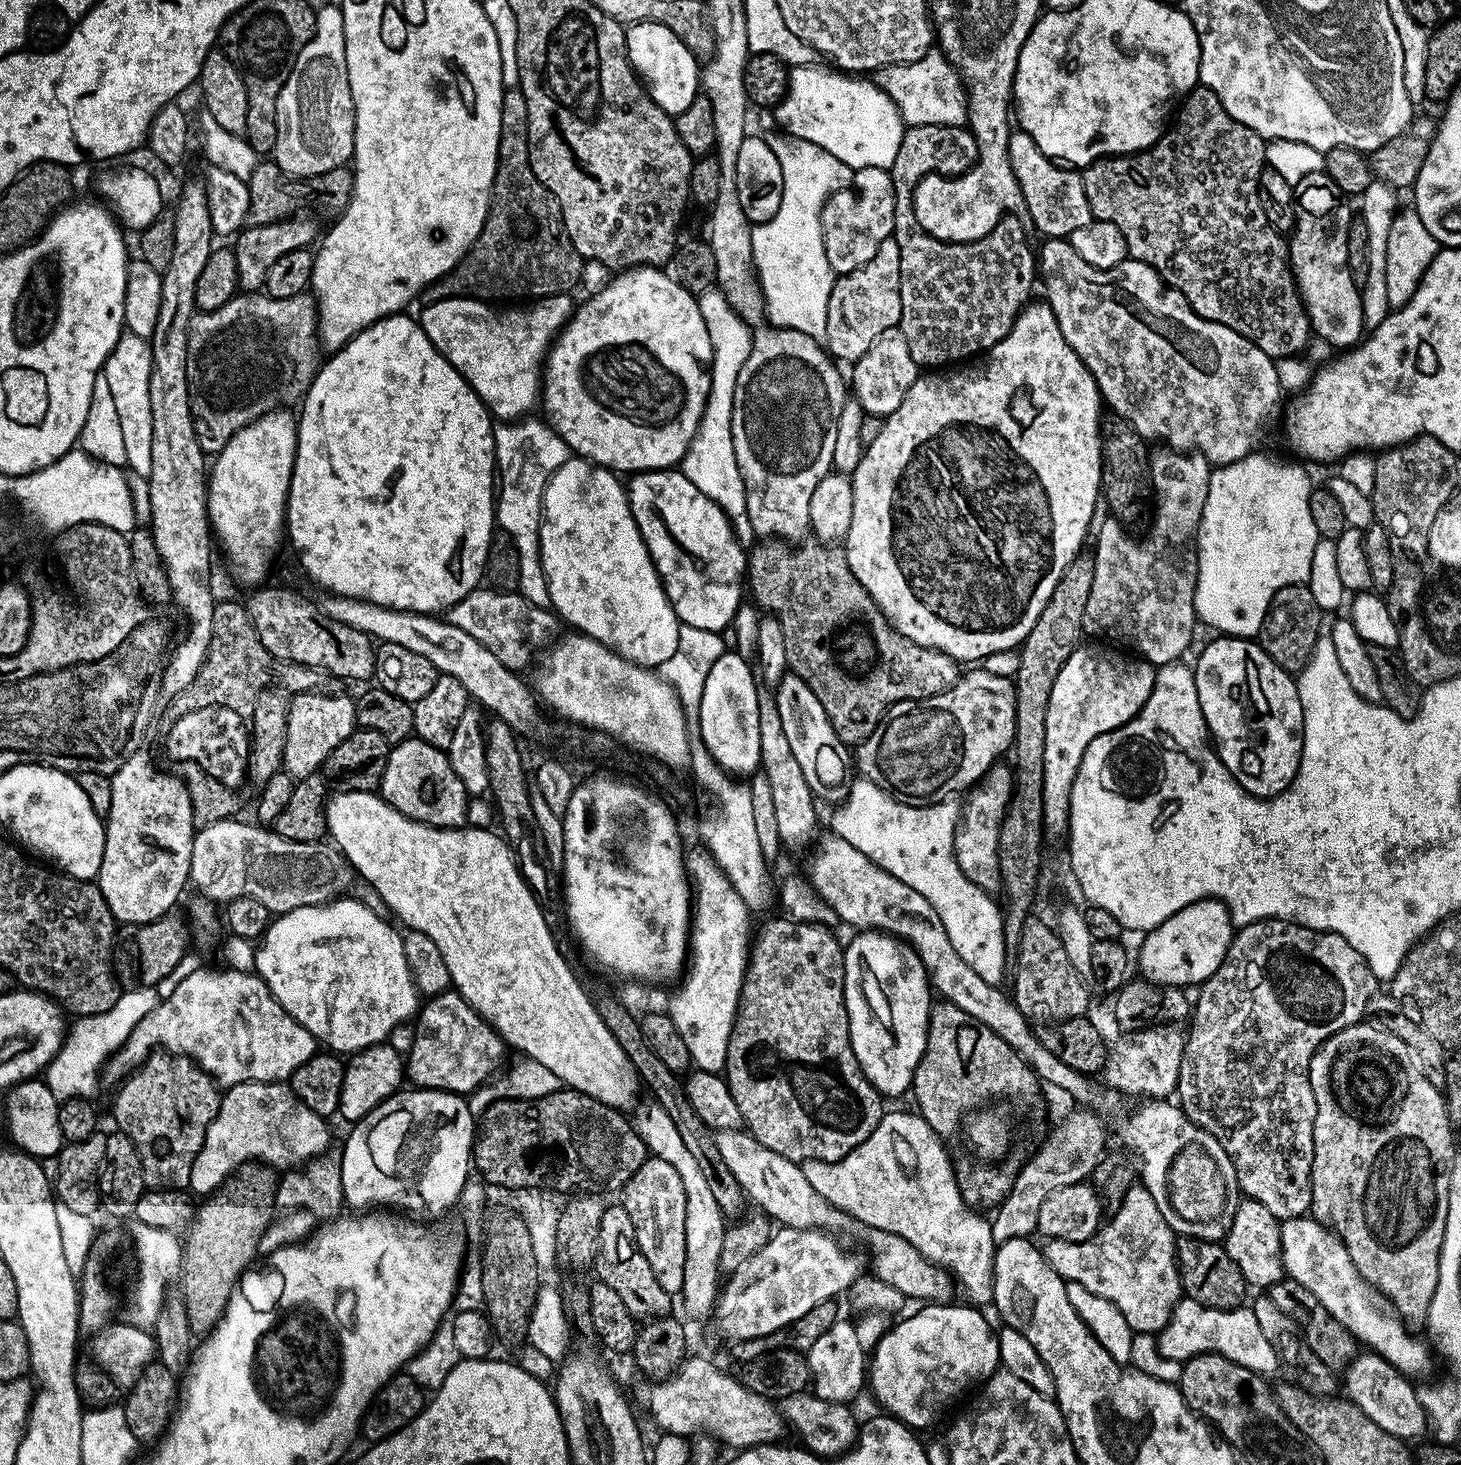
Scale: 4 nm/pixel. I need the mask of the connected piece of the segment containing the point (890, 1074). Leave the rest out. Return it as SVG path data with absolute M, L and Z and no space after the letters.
M865 931L863 934L856 934L852 941L847 941L844 950L844 1001L846 1002L846 1014L848 1015L848 1029L850 1030L850 1042L862 1070L866 1074L868 1081L876 1087L881 1097L900 1096L904 1091L912 1088L912 1079L916 1073L918 1062L922 1054L928 1048L928 1016L932 1012L934 1003L934 992L930 987L930 981L927 972L924 971L924 964L916 957L916 952L905 944L903 940L891 935Z

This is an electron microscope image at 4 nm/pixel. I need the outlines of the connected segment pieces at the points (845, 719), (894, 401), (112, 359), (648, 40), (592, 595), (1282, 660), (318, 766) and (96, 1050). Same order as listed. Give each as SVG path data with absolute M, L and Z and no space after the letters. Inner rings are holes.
M764 538L759 541L751 549L750 555L746 560L746 580L752 584L752 596L756 600L760 600L765 596L768 600L780 600L780 612L778 611L778 619L782 626L782 638L786 640L786 662L788 663L788 672L793 676L802 678L802 682L806 682L806 686L810 686L810 690L814 690L814 694L818 697L818 702L822 702L822 710L826 710L826 718L830 722L830 726L834 726L834 730L838 734L838 738L843 744L849 746L859 746L878 726L878 722L887 714L888 708L894 706L903 700L925 700L934 694L942 694L948 688L953 688L962 675L962 668L957 661L952 660L946 654L942 654L933 648L926 646L918 646L918 642L910 642L910 638L906 638L893 628L892 623L884 617L884 611L874 602L874 598L870 598L870 594L862 586L862 582L858 582L858 578L854 578L854 570L850 570L848 565L848 556L844 553L843 547L825 544L823 542L800 542L793 546L791 543L778 540L775 538ZM764 568L776 568L764 580Z
M898 326L882 330L882 334L874 338L870 350L866 350L862 358L855 360L851 368L850 386L856 390L854 398L863 406L867 415L885 418L894 410L898 410L898 406L902 406L906 390L910 390L918 375L918 366L914 358L910 358L910 346L906 346L906 338Z
M125 331L120 341L110 350L102 375L110 386L114 407L120 419L122 439L126 446L126 465L147 478L150 474L150 454L154 439L154 418L150 414L150 370L152 369L152 346L145 337Z
M638 22L625 31L628 60L648 90L653 102L669 116L676 117L694 102L701 91L701 65L698 58L666 26L658 22Z
M569 458L565 464L560 467L560 469L554 473L554 475L550 478L550 482L546 486L546 490L544 491L544 512L540 516L540 565L542 566L542 570L544 571L544 578L548 583L548 593L550 594L550 605L554 609L557 617L561 621L564 620L571 626L575 631L589 636L590 638L594 638L600 644L605 644L607 648L611 648L612 651L618 653L620 656L625 656L627 660L629 660L632 664L641 664L644 668L651 668L653 670L659 669L659 666L662 662L666 662L666 658L670 658L670 654L674 654L674 650L678 650L678 634L680 633L680 629L682 627L680 619L676 617L676 611L672 608L672 603L668 601L668 596L664 592L664 584L660 580L659 574L656 572L656 567L654 566L654 562L650 558L650 554L648 553L648 547L646 546L646 542L642 538L642 534L638 530L638 526L634 522L634 514L630 510L630 506L628 505L628 494L625 488L625 485L620 484L621 477L617 475L617 473L613 472L611 468L607 466L601 466L599 464L594 464L590 460L585 460L583 458Z
M1287 584L1274 594L1264 624L1260 627L1258 643L1282 670L1299 674L1306 662L1310 662L1310 654L1314 654L1315 644L1322 635L1320 608L1321 601L1310 594L1307 584Z
M297 692L289 699L288 717L286 718L286 750L284 751L283 771L291 774L295 781L306 778L310 774L320 772L324 767L326 758L338 742L350 738L350 734L357 731L356 702L350 695L325 694L323 692Z
M133 987L133 992L121 991L118 1002L110 1010L93 1016L81 1016L76 1025L67 1029L64 1044L58 1054L48 1063L46 1083L58 1102L95 1097L96 1087L102 1084L102 1069L109 1056L117 1052L130 1038L134 1026L146 1018L156 1008L158 994L156 988Z

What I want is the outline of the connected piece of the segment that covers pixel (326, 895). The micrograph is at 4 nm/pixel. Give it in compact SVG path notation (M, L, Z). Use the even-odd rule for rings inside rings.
M240 818L205 824L192 837L190 854L190 884L197 888L201 897L213 902L227 902L234 898L249 896L258 898L269 913L289 912L302 906L327 904L329 900L343 897L354 881L354 869L335 847L324 842L303 844L282 838L275 830L259 823L243 824Z

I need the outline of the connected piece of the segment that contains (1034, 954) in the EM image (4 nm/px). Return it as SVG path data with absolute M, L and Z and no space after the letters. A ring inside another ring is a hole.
M1030 918L1024 923L1019 952L1015 953L1016 981L1010 987L1011 995L1023 1016L1045 1016L1048 1022L1069 1020L1075 1016L1088 1016L1088 988L1085 977L1074 970L1070 958L1066 958L1066 946L1062 946L1060 934L1051 923Z

